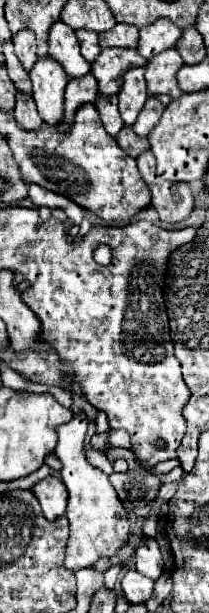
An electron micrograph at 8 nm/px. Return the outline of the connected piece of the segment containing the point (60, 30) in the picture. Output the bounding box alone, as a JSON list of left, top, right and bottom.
[50,22,90,78]

